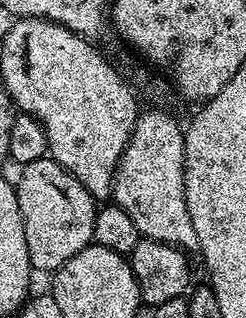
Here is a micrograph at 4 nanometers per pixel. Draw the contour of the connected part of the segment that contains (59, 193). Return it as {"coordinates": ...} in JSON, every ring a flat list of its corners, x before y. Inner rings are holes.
{"coordinates":[[50,156,33,160,18,171,17,204,21,204,21,220,25,224,25,244,29,244,32,271,54,272,65,265,77,252,93,242,93,220,96,199,72,174]]}

